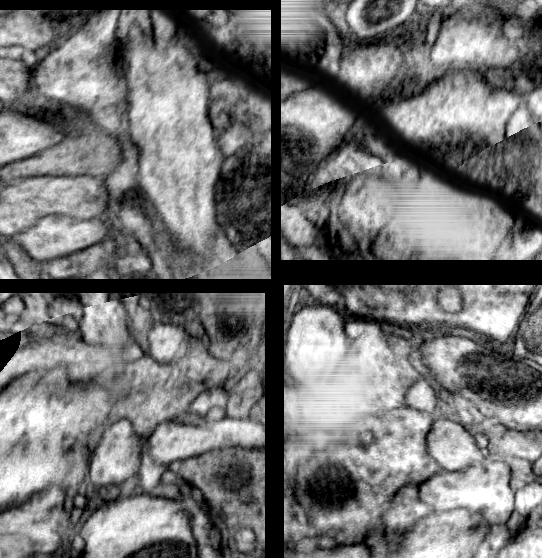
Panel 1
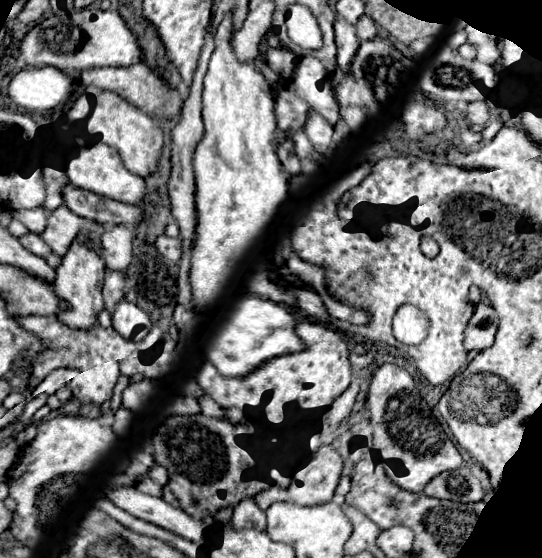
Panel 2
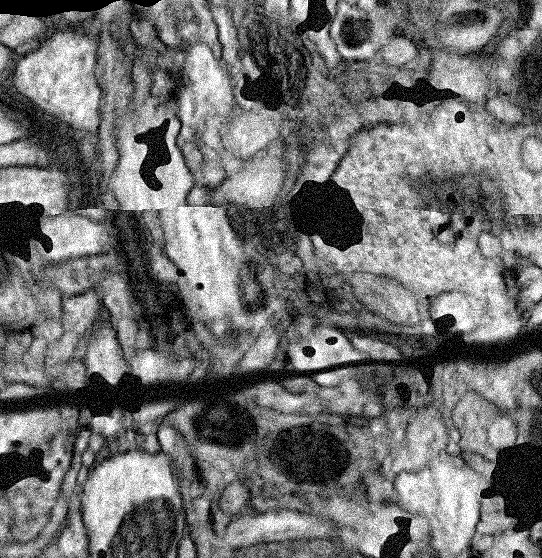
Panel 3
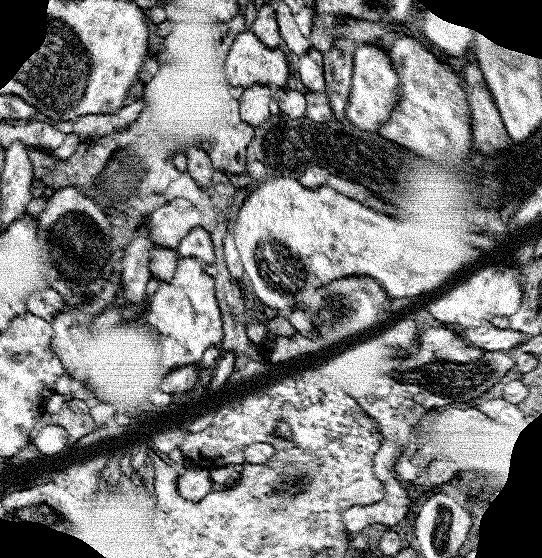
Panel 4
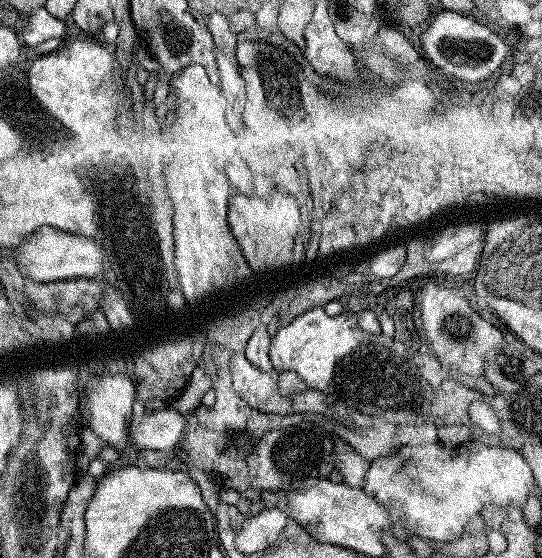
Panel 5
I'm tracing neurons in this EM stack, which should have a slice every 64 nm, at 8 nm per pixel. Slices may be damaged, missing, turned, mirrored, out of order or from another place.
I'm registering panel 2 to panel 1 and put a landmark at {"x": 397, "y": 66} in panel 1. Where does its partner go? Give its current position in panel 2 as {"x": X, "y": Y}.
{"x": 449, "y": 133}

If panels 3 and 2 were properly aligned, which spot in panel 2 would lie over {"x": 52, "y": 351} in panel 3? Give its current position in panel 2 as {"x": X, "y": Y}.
{"x": 28, "y": 242}

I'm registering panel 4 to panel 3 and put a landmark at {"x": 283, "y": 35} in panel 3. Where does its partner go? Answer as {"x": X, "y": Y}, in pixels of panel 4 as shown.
{"x": 487, "y": 391}

